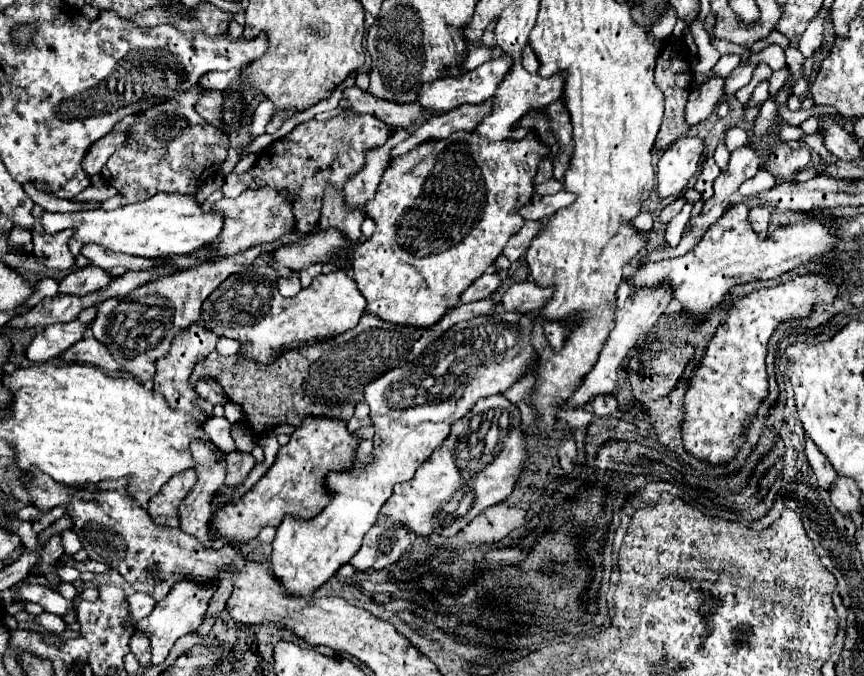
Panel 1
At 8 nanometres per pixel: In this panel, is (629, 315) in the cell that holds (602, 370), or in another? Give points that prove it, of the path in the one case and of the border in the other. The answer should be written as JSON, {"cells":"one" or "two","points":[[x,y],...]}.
{"cells":"one","points":[[614,361]]}

